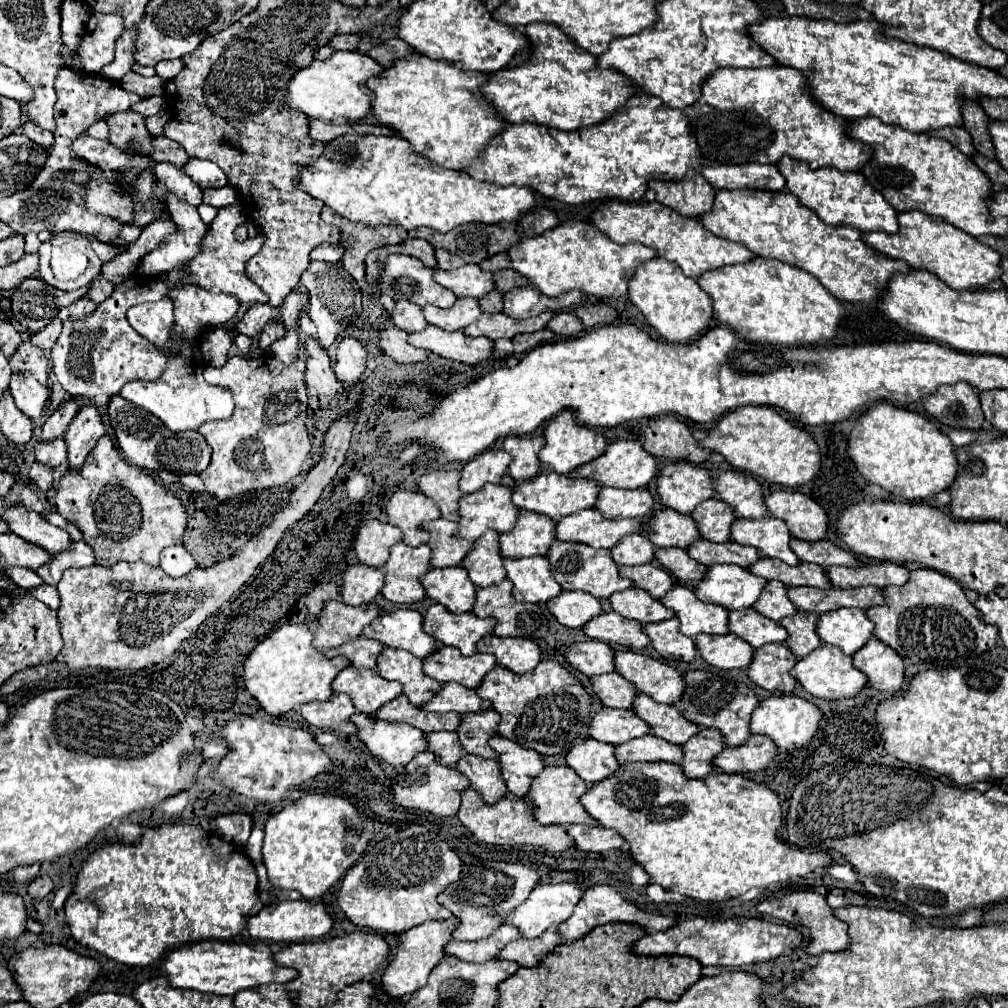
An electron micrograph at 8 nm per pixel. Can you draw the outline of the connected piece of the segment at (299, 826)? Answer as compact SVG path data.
M307 793L265 821L263 863L275 887L295 889L305 899L321 897L365 853L373 837L373 821L361 817L343 797Z

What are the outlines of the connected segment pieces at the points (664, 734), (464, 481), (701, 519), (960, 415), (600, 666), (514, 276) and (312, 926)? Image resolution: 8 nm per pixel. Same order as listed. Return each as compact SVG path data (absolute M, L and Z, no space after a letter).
M643 693L635 695L631 711L649 725L655 737L661 737L675 745L683 745L683 741L687 741L697 729L697 725L691 725L691 721L687 721L675 707L655 703Z
M487 449L479 453L461 469L459 489L469 495L479 491L485 483L499 483L509 463L511 463L511 457L507 457L503 449Z
M709 499L699 503L691 517L695 519L697 531L703 539L713 541L713 543L727 543L729 541L729 529L731 521L735 521L735 513L723 505L723 501Z
M963 381L939 387L923 401L923 407L943 427L981 429L983 425L977 389Z
M585 641L567 647L565 659L575 671L581 671L587 677L595 677L613 671L613 653L615 651L607 643Z
M503 269L503 271L495 273L495 275L493 275L493 281L495 281L495 291L499 291L499 293L507 293L507 291L511 291L513 287L519 287L519 285L525 285L525 283L527 283L527 281L525 281L519 273L515 273L513 269Z
M281 901L275 905L265 905L257 915L247 917L247 931L253 939L259 941L273 941L273 943L305 943L323 937L329 933L333 921L325 913L325 907L321 903L309 903L309 901Z

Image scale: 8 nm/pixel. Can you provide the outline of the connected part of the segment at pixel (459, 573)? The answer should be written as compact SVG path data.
M445 567L445 569L429 569L419 583L423 585L429 599L441 603L451 613L467 613L471 611L477 589L471 585L463 567Z

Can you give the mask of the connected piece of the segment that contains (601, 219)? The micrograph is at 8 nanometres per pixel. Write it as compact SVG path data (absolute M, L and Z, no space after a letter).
M609 201L601 203L599 209L595 209L589 217L589 223L595 225L601 233L605 233L615 243L643 243L647 247L653 247L659 257L675 263L681 267L681 271L687 277L699 277L705 271L723 267L723 265L735 265L735 263L747 263L747 259L753 259L741 243L723 239L713 235L711 231L703 229L699 219L683 217L675 213L673 209L667 209L665 205L653 201L639 201L639 203L623 203L623 201Z

